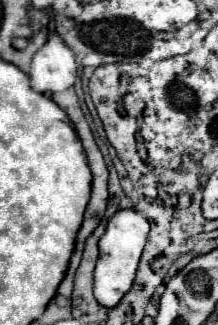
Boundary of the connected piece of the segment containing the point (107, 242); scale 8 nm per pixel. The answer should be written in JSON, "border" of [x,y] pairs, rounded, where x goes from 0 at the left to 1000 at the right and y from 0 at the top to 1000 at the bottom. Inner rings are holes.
{"border":[[[564,643],[537,649],[518,662],[518,674],[500,674],[482,723],[454,742],[454,803],[436,822],[436,920],[472,938],[472,945],[537,945],[555,932],[555,920],[573,914],[573,902],[601,889],[610,858],[619,858],[619,834],[647,797],[647,778],[674,742],[674,717],[683,717],[683,680],[656,668],[656,655],[619,649],[619,643]]]}

